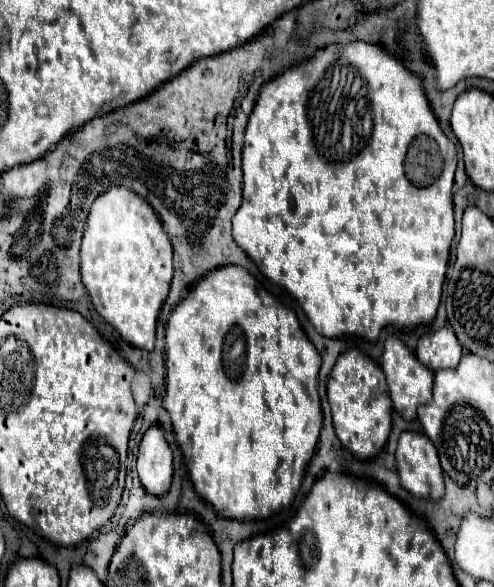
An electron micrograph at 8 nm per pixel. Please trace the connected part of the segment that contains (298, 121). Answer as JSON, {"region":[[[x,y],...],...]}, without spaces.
{"region":[[[353,41],[347,45],[331,45],[327,49],[319,49],[307,63],[301,63],[265,83],[259,93],[245,129],[243,205],[233,217],[233,239],[255,261],[255,265],[267,279],[283,285],[299,301],[301,309],[309,317],[315,331],[319,331],[319,335],[333,339],[341,335],[357,335],[375,343],[381,329],[387,325],[395,325],[399,329],[429,325],[435,319],[439,307],[441,287],[449,263],[449,247],[455,235],[451,203],[455,163],[457,149],[441,131],[425,99],[419,77],[407,71],[395,57],[371,43]]]}

